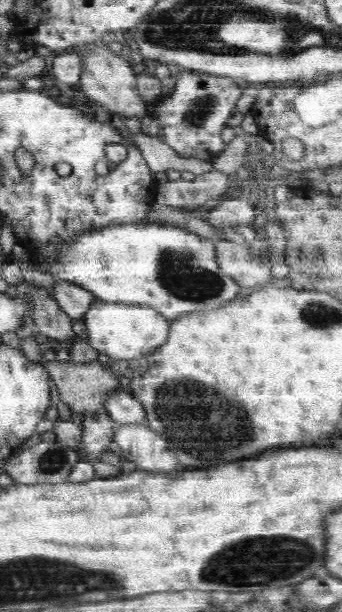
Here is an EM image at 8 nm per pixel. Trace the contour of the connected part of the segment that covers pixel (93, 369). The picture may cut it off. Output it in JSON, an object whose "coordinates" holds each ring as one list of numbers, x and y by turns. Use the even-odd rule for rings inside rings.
{"coordinates":[[111,357,106,362,98,360,90,362,70,361,45,361,43,369,54,380,57,391,62,400,70,408,72,413,86,414,91,411,100,411,105,409,105,404,114,395,121,391,121,384,117,372,111,369,111,366,118,360]]}

